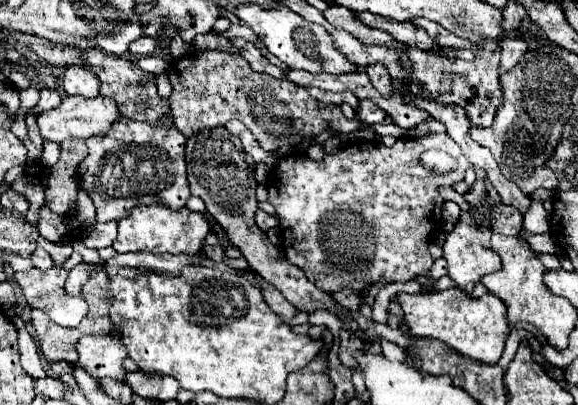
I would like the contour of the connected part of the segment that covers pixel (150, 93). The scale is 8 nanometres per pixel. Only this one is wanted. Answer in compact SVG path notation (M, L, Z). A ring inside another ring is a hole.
M51 44L55 48L71 48L71 50L77 50L81 54L81 60L83 60L83 68L89 68L101 82L101 90L99 94L101 96L107 96L111 100L117 102L117 108L119 108L119 114L125 116L125 118L135 118L135 120L143 120L143 122L167 122L167 116L171 118L171 112L169 112L169 100L163 100L157 96L157 88L155 88L155 80L157 76L155 74L149 74L149 72L143 72L141 68L137 68L131 60L123 60L123 58L117 58L117 56L109 56L101 50L79 50L77 46L59 46L59 44Z

